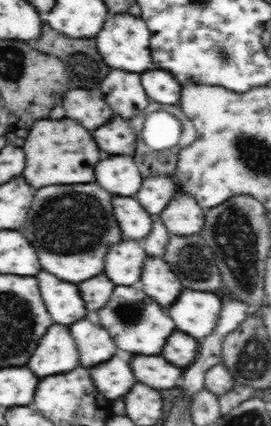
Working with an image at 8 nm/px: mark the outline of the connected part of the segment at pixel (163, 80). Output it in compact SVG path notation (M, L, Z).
M150 70L142 74L142 82L148 96L160 104L176 104L182 99L184 86L172 76L171 71Z

